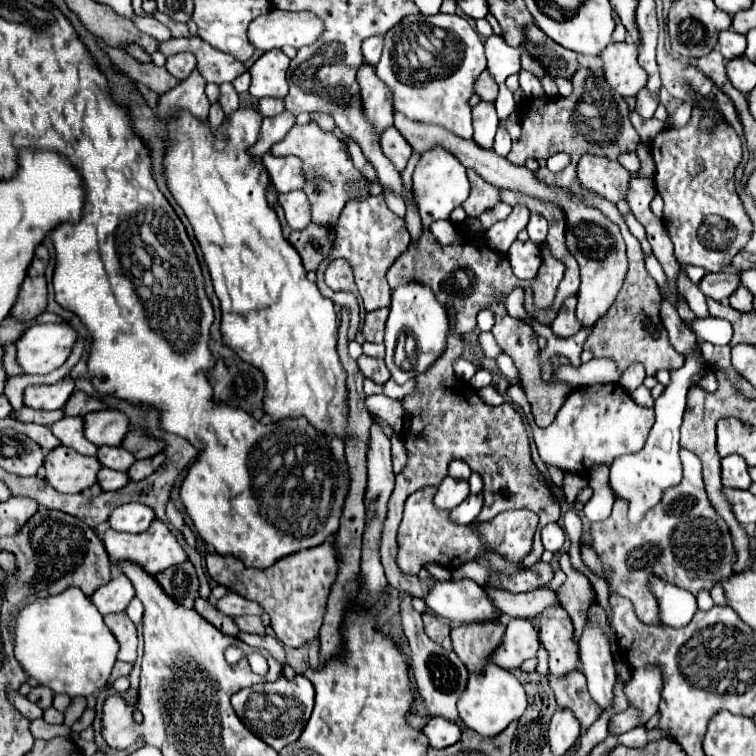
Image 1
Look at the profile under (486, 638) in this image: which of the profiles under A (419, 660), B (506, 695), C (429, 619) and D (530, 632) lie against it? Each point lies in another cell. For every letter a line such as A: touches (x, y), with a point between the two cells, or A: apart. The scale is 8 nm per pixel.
A: touches (461, 661)
B: touches (480, 671)
C: touches (450, 637)
D: touches (500, 642)

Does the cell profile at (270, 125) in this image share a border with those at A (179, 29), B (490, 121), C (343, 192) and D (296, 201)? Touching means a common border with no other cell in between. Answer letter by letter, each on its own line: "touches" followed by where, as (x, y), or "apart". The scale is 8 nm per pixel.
A: apart
B: apart
C: touches (282, 138)
D: apart

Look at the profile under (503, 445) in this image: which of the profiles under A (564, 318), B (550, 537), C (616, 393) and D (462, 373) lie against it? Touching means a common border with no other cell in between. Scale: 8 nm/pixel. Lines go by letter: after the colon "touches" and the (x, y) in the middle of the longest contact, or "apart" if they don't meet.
A: apart
B: touches (540, 536)
C: touches (519, 410)
D: touches (455, 373)

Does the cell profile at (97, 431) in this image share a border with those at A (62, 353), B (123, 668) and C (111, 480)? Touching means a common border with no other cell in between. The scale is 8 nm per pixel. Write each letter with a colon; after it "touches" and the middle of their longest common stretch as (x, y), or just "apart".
A: apart
B: apart
C: apart

